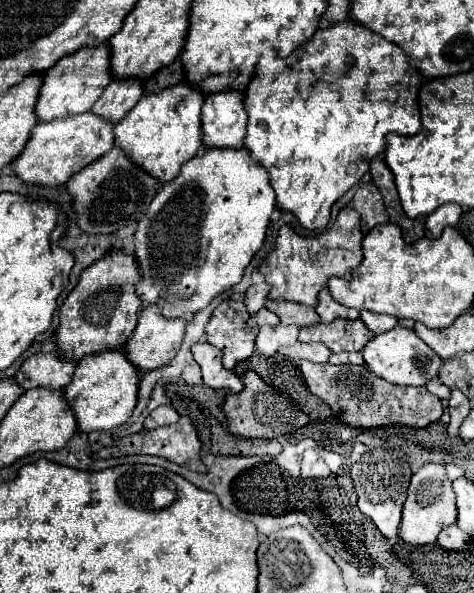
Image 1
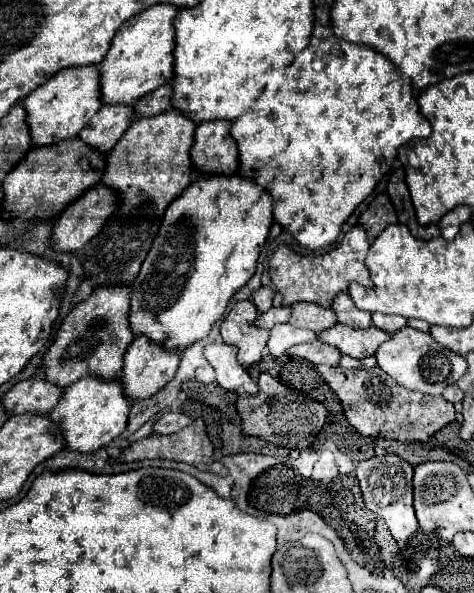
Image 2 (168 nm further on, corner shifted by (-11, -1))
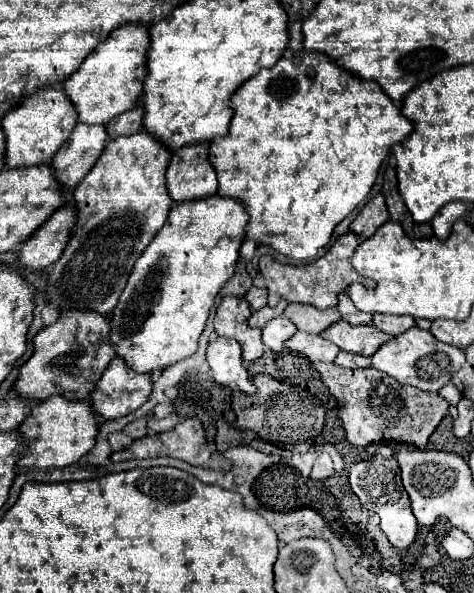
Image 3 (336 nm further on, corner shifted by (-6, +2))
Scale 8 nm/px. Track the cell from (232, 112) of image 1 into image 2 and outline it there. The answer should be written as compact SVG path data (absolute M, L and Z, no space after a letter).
M204 122L196 128L190 160L200 174L228 176L238 170L236 142L230 136L230 122Z

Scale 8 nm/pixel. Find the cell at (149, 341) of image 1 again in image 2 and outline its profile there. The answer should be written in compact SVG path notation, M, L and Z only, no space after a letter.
M134 338L124 352L124 366L120 374L126 398L130 402L152 398L174 378L178 364L178 352L164 352L158 344L148 344L144 338Z

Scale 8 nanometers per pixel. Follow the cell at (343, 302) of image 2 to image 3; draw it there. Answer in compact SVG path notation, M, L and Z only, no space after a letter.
M339 293L339 303L337 303L337 309L341 313L341 319L351 323L351 325L367 325L371 323L371 313L363 313L359 309L355 309L353 301L349 299L347 293Z

